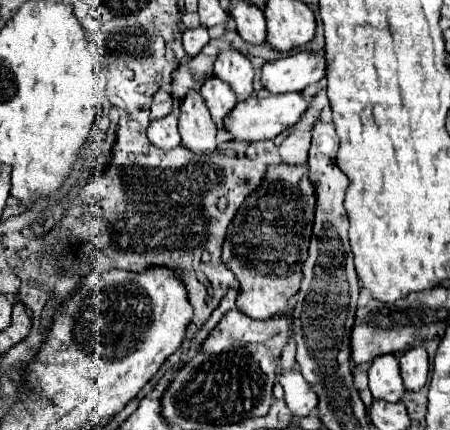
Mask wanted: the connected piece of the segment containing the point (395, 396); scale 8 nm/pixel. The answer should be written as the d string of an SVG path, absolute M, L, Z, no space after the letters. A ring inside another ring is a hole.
M396 355L376 357L372 361L372 367L368 369L368 379L370 379L370 391L374 399L396 403L406 393L406 387L402 385L400 363Z

